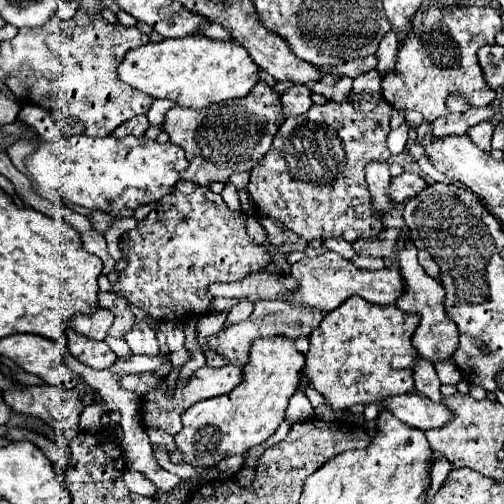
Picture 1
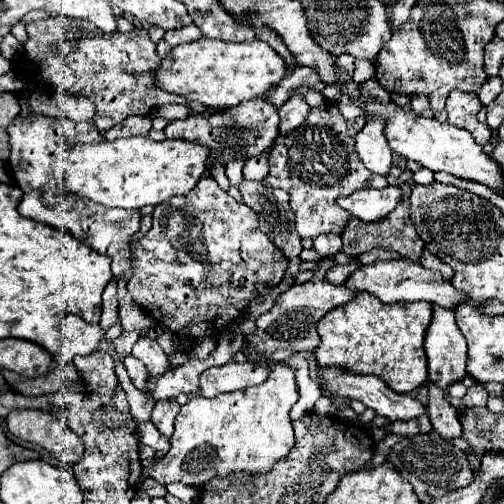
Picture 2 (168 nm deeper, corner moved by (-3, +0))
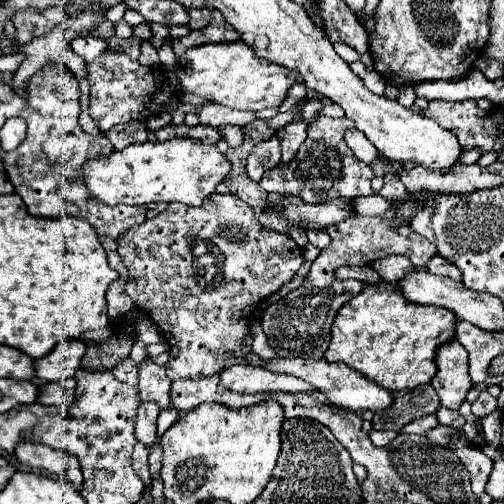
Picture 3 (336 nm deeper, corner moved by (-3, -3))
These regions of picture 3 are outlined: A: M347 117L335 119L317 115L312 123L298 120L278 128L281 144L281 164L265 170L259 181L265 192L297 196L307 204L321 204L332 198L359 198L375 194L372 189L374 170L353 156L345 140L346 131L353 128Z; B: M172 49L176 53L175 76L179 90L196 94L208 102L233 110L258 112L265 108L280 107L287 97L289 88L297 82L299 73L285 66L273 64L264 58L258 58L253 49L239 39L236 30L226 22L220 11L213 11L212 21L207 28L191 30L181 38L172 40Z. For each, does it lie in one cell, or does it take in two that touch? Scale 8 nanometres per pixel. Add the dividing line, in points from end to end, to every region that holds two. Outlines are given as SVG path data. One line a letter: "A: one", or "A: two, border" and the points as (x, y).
A: two, border (309, 123), (306, 136), (297, 151), (289, 160), (281, 163)
B: two, border (239, 39), (190, 46), (178, 57)

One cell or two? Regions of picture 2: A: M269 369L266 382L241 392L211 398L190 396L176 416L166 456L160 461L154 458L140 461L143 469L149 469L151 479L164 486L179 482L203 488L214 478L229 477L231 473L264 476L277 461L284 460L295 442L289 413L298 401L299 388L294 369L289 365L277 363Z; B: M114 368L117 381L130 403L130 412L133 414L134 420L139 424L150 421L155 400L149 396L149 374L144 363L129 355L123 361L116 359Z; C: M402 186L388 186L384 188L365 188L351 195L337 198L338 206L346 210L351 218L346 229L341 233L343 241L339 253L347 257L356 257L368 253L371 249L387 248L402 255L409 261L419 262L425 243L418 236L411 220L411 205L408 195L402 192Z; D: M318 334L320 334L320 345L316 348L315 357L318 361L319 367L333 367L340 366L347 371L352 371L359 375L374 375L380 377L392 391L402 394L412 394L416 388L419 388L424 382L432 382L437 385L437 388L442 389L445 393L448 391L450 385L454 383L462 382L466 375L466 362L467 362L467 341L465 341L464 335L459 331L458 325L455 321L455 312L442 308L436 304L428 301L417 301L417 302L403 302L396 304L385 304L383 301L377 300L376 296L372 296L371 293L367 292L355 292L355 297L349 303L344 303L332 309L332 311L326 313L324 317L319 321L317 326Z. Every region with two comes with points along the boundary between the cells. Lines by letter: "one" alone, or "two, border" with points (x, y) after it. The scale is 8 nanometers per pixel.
A: one
B: two, border (123, 361), (130, 380), (151, 399)
C: two, border (404, 193), (393, 209), (382, 218), (365, 222), (356, 216), (351, 216)
D: two, border (433, 304), (432, 318), (424, 335), (423, 342), (426, 355), (427, 381)

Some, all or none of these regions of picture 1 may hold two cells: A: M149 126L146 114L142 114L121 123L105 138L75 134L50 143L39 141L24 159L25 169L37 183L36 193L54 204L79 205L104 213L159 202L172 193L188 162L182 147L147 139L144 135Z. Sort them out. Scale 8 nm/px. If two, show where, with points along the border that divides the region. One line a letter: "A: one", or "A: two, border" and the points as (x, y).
A: two, border (110, 135), (117, 138), (129, 133), (143, 136)

